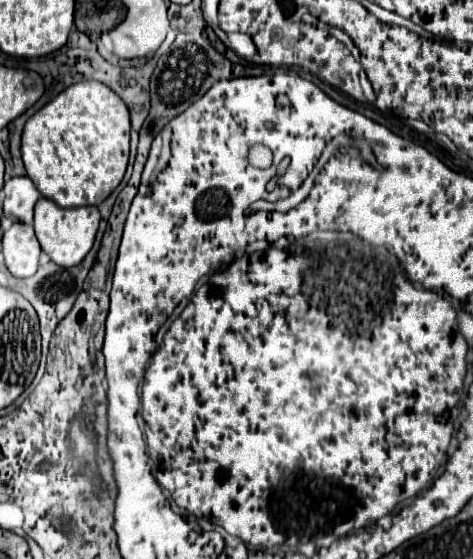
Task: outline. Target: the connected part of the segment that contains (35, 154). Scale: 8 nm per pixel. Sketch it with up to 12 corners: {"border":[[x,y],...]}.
{"border":[[78,82],[24,126],[22,160],[62,208],[122,182],[126,104]]}

